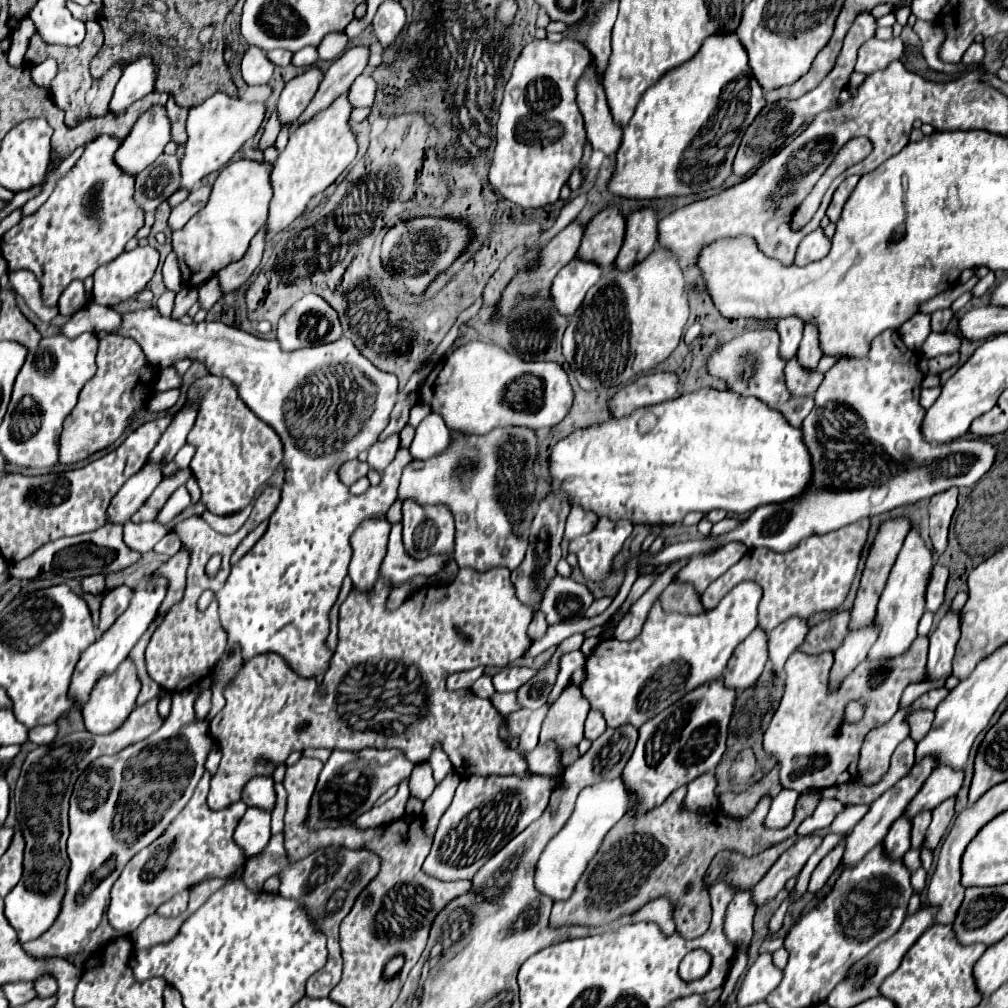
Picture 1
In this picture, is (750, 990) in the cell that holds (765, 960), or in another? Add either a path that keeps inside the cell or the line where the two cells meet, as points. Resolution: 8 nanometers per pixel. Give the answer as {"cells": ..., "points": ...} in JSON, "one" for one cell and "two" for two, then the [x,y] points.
{"cells":"one","points":[[753,973]]}

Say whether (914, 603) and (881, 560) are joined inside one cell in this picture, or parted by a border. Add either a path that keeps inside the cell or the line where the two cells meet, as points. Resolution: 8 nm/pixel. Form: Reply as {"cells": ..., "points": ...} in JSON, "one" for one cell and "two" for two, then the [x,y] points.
{"cells":"two","points":[[874,624],[881,593],[884,591],[889,573],[892,571],[898,554],[904,545],[904,540],[911,529]]}

